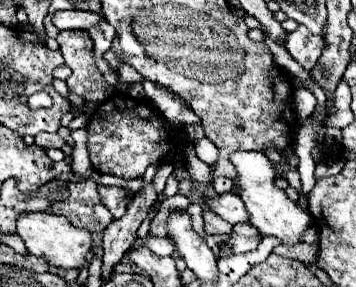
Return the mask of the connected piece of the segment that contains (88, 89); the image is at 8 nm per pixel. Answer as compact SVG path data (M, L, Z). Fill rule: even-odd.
M60 31L58 35L64 63L72 69L68 77L68 89L80 95L88 103L102 103L106 95L114 93L114 87L100 75L92 57L92 39L86 31Z

